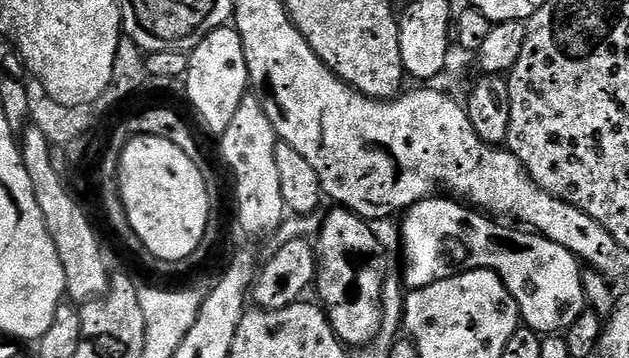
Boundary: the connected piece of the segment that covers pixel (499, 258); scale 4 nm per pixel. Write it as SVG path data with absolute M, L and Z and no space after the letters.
M448 196L424 198L421 202L413 204L403 218L404 274L402 273L402 282L405 287L417 290L434 284L438 280L446 280L456 274L462 274L465 270L495 270L498 277L506 284L510 296L514 296L514 300L519 304L523 325L529 326L541 336L567 331L568 326L574 324L574 320L578 320L578 316L586 309L581 274L582 263L569 250L562 248L562 244L554 244L554 240L543 238L527 228L511 230L510 227L500 223L503 221L487 213L477 212Z

